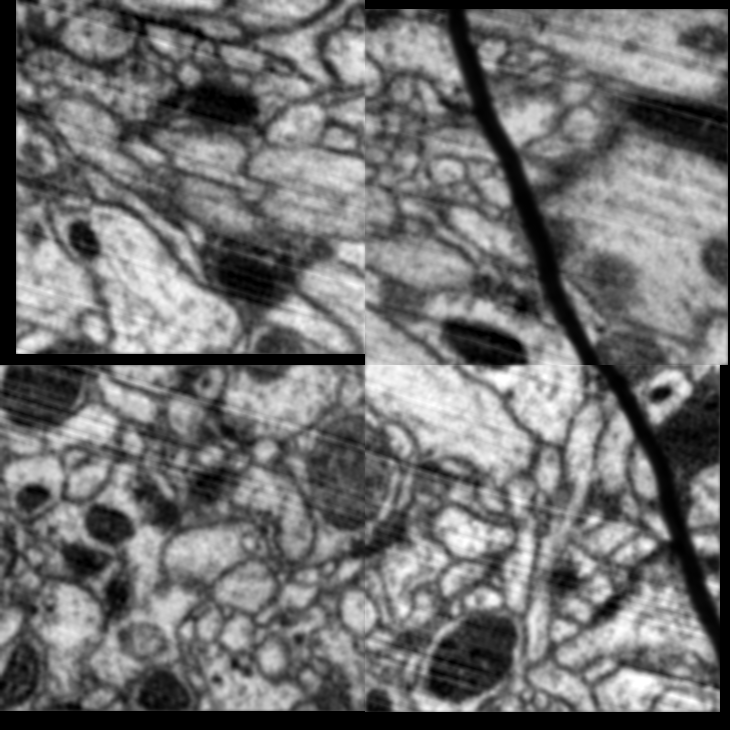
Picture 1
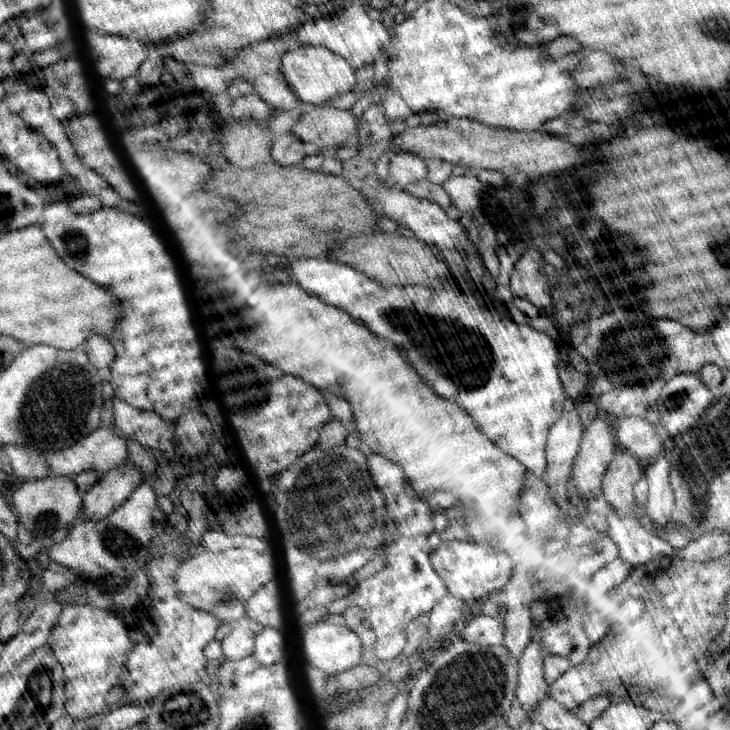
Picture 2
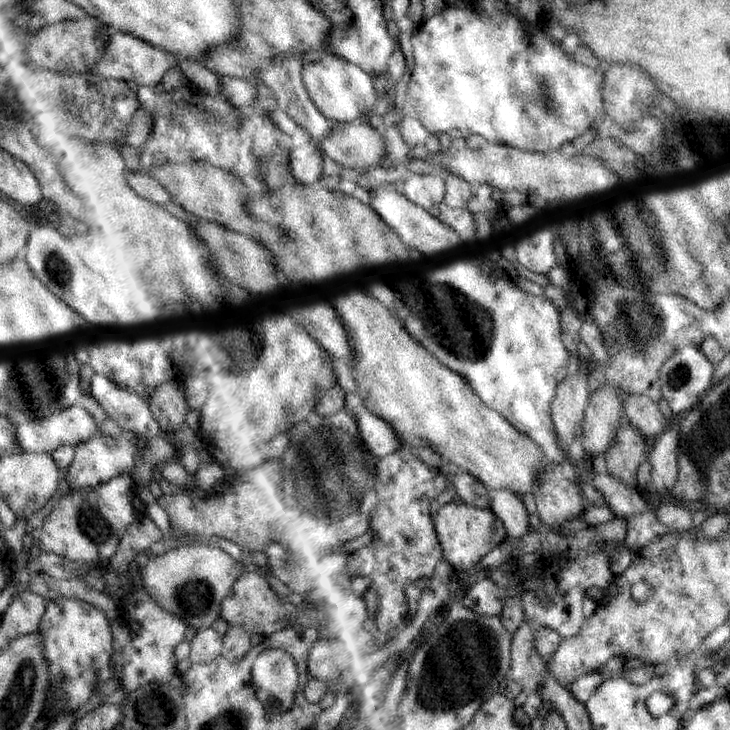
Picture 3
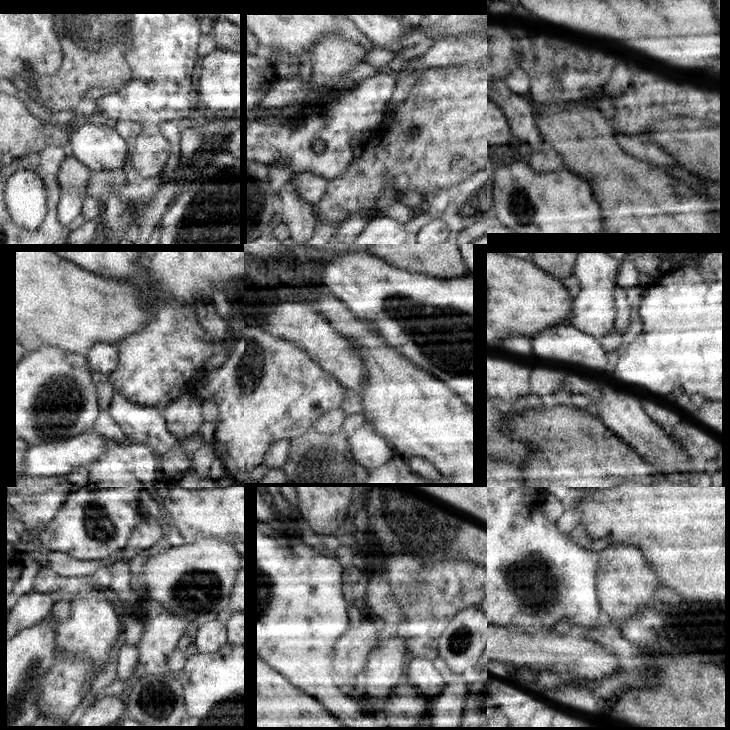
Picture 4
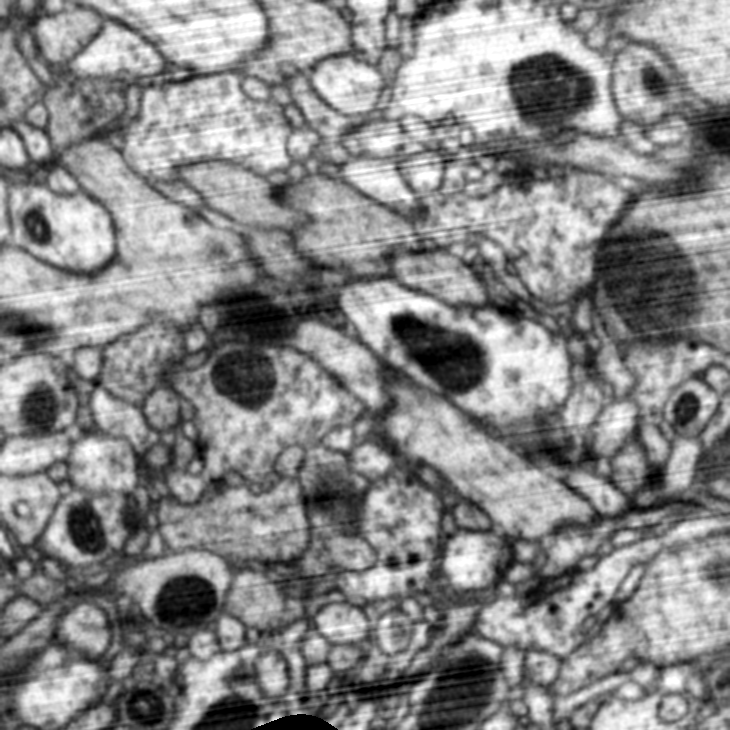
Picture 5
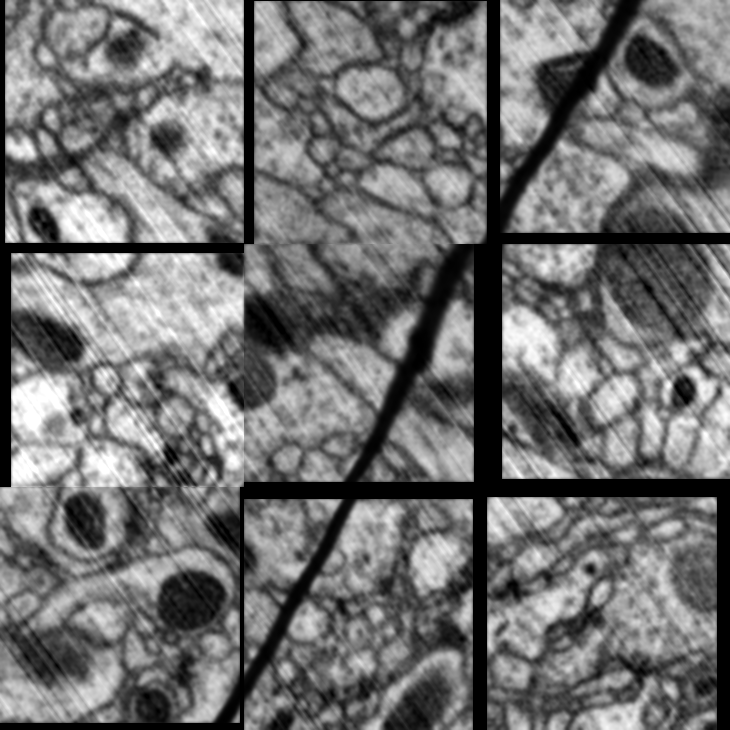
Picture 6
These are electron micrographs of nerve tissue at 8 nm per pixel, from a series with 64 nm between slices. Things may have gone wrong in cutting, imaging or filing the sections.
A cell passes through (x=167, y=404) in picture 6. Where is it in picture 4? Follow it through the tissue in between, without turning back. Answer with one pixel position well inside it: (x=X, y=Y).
(x=185, y=419)

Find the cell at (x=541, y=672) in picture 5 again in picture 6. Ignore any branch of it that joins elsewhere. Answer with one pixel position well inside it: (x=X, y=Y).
(x=510, y=673)

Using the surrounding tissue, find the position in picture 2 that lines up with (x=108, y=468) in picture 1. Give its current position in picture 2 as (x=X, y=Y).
(x=123, y=492)

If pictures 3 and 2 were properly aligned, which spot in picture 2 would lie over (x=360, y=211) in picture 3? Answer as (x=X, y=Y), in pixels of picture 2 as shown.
(x=337, y=188)

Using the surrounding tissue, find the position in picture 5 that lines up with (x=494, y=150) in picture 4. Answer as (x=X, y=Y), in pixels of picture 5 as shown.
(x=12, y=176)

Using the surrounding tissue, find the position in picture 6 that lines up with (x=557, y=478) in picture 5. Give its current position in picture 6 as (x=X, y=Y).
(x=551, y=459)

